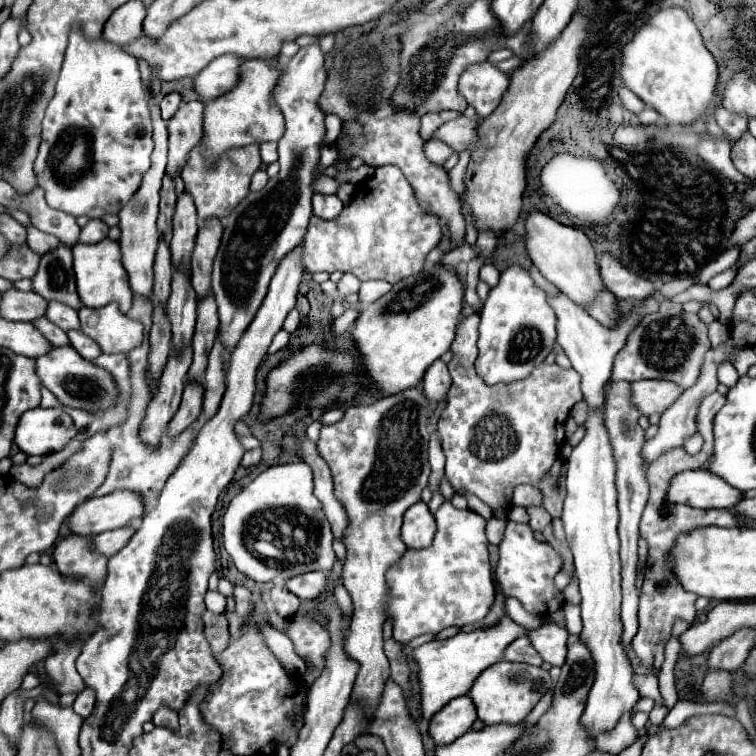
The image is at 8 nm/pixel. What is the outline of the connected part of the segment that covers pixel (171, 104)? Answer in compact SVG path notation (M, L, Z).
M168 93L162 97L160 101L160 107L162 107L162 119L168 121L176 111L178 111L178 105L182 101L182 95L180 93Z

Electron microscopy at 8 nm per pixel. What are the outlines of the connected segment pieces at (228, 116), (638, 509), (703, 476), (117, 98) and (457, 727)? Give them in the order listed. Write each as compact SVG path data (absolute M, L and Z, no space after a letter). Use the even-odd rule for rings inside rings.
M258 57L258 59L248 59L244 63L244 75L240 77L240 83L226 95L214 99L214 103L206 105L204 109L204 145L208 147L206 149L206 155L216 159L220 153L224 153L226 149L230 147L244 147L244 145L250 145L250 143L262 143L262 141L278 141L284 133L284 119L282 119L282 113L278 111L278 107L272 103L272 89L276 85L276 79L278 75L282 73L282 67L280 69L272 69L268 67L266 63L268 57Z
M610 381L606 389L606 407L604 407L604 423L610 433L614 459L616 459L616 487L618 487L618 536L620 540L621 589L622 589L622 625L624 625L624 647L630 645L632 637L638 631L638 597L640 591L636 587L636 557L638 557L638 523L642 511L648 503L648 479L646 479L646 463L642 457L644 445L644 429L638 425L640 411L634 409L628 401L630 395L628 381Z
M704 469L684 471L672 477L666 499L668 503L680 503L698 509L730 509L742 497L720 477L710 475Z
M74 27L68 39L66 57L62 63L60 79L56 83L56 93L48 103L44 121L42 121L42 143L34 163L38 185L46 193L46 203L52 209L60 209L74 217L86 215L90 219L102 219L104 215L116 215L128 199L140 189L142 177L150 167L150 153L152 153L152 119L148 109L148 95L140 79L138 61L128 55L122 47L114 43L100 41L86 41L82 33ZM72 129L86 131L90 139L90 157L82 169L66 173L66 135Z
M462 695L452 699L430 719L428 733L436 745L446 745L456 741L460 735L468 733L474 721L476 721L474 703L470 701L468 695Z

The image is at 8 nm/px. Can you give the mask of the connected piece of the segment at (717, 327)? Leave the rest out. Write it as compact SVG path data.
M714 321L714 323L708 327L708 333L710 333L712 347L718 347L718 345L724 343L724 339L728 337L728 325L724 325L724 323L720 323L720 321Z

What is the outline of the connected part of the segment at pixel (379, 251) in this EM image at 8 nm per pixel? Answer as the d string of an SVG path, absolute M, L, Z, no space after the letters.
M386 165L378 167L374 177L358 185L356 199L352 199L336 219L310 219L304 237L302 263L310 273L340 271L352 273L360 281L382 279L398 283L422 269L426 255L440 243L440 239L442 221L420 207L420 201L402 171L394 165Z

